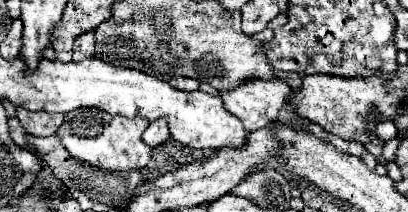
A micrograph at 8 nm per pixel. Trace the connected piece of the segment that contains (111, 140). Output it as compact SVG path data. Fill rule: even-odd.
M80 108L69 112L63 124L58 128L58 138L72 158L88 162L100 170L142 170L150 156L152 148L142 140L142 132L148 126L148 120L142 116L106 116L96 108Z

